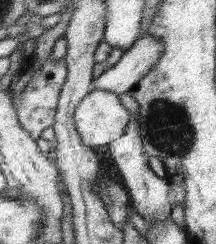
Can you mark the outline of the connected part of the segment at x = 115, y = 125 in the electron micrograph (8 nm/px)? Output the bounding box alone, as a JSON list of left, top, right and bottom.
[76,90,131,151]

